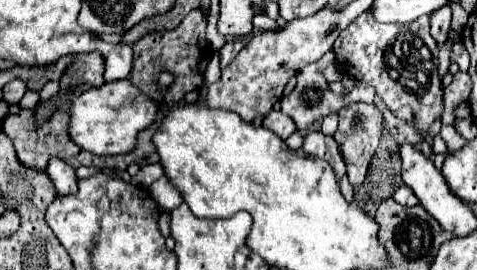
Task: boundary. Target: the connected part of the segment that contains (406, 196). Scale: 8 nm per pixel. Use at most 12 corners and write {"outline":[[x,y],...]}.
{"outline":[[400,186],[394,200],[402,206],[416,206],[412,188]]}

